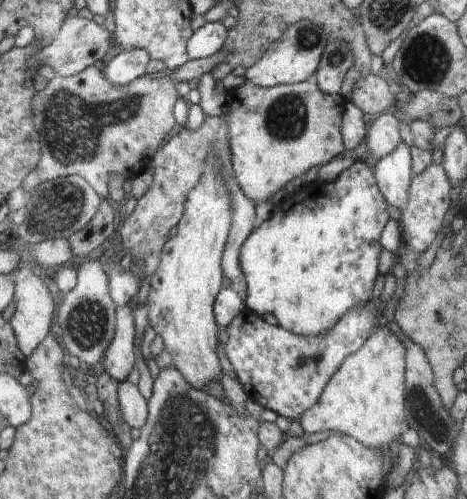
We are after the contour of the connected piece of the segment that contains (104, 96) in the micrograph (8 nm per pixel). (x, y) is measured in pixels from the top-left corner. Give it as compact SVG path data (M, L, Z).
M97 65L88 66L73 76L62 77L56 74L33 100L33 120L39 131L42 147L41 162L36 166L38 179L45 182L78 175L86 179L101 198L108 198L112 175L120 175L124 180L136 179L151 167L157 148L177 128L173 109L176 107L178 95L174 86L170 81L169 71L156 75L145 73L126 85L110 83L104 77L101 66Z

